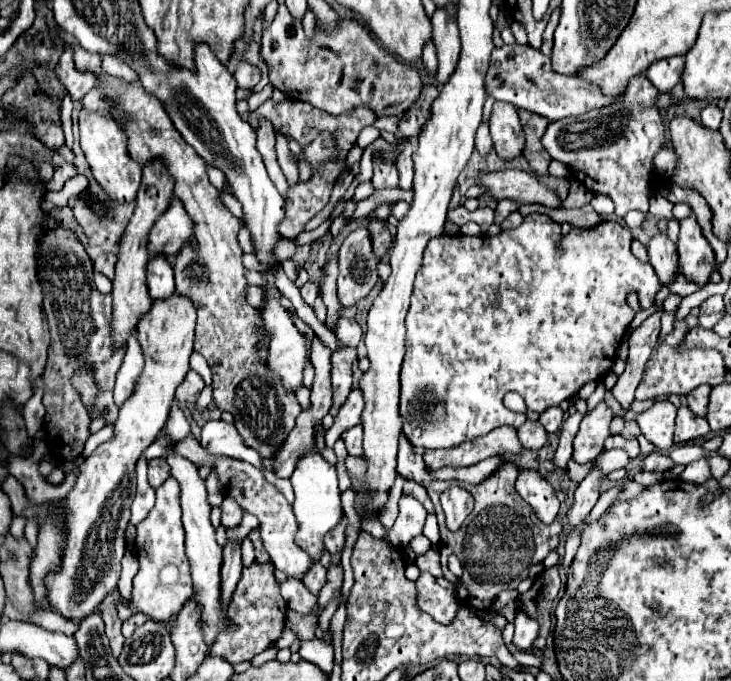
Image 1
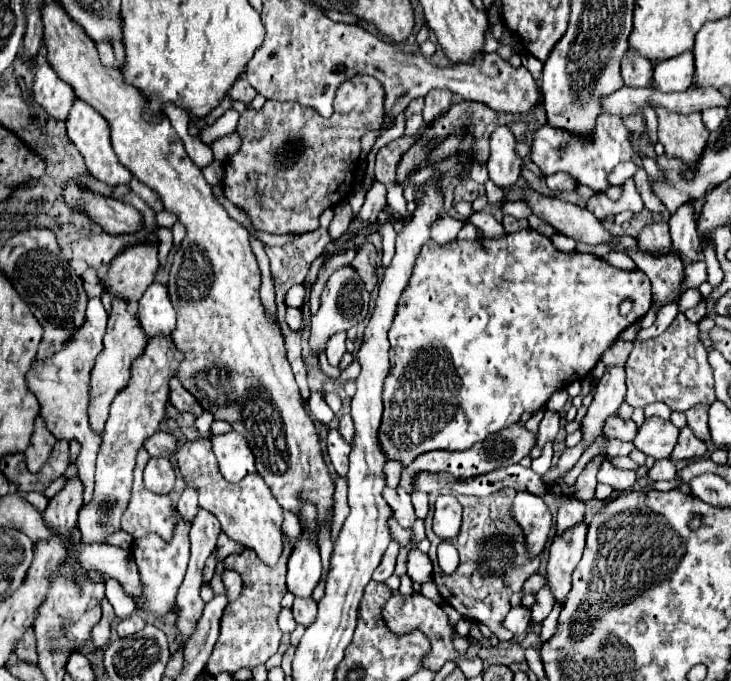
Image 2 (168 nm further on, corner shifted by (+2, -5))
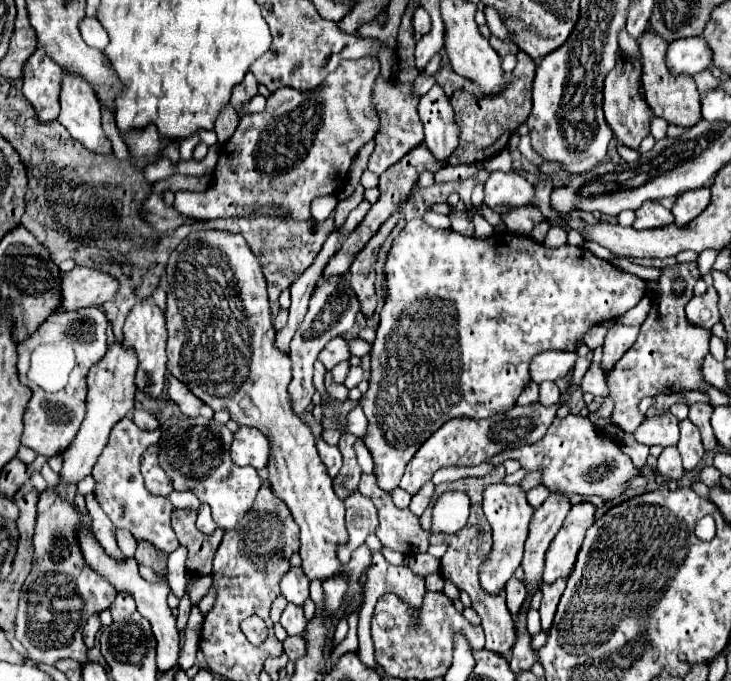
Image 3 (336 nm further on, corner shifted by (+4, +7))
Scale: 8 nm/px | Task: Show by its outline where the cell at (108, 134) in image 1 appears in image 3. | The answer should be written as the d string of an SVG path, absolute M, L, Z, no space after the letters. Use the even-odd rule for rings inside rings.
M63 70L63 84L61 84L61 114L57 118L67 130L69 134L79 140L87 150L95 152L95 154L113 154L111 142L103 132L101 126L101 104L93 92L93 88L77 74L71 74L67 70Z

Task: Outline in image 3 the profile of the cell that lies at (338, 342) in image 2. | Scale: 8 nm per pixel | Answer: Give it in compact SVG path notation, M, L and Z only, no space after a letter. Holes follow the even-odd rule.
M339 336L339 338L333 338L321 352L319 360L327 366L327 368L333 368L335 364L343 362L343 360L349 360L349 346L347 342Z

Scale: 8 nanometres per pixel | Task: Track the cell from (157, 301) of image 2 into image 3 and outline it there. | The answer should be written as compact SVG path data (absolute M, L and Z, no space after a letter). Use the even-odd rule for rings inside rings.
M143 298L141 302L137 302L133 306L133 310L129 312L125 326L123 326L123 336L125 336L125 344L131 346L137 352L139 358L139 368L137 368L137 376L135 376L135 384L143 394L149 396L161 396L165 390L165 342L167 342L167 330L165 330L165 312L153 302L153 298Z

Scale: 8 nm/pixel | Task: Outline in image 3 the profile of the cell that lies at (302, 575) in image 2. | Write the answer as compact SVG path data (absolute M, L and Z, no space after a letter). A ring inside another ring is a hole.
M289 568L289 572L281 578L281 594L287 598L287 602L303 606L303 602L309 598L309 578L305 576L303 568Z

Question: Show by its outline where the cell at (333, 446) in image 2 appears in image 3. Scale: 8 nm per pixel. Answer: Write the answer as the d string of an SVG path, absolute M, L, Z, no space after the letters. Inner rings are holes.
M319 438L317 440L317 448L319 448L319 454L321 454L321 460L323 460L323 464L327 466L327 470L329 470L329 474L335 478L337 476L337 472L341 470L341 452L339 452L339 448L335 446L335 444L329 444L329 442L325 442L323 438Z

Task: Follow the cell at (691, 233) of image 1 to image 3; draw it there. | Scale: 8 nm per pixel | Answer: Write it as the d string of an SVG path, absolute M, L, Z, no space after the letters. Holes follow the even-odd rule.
M699 188L693 192L683 192L681 196L677 196L671 212L675 216L675 224L679 228L687 226L693 218L697 218L709 204L709 188Z

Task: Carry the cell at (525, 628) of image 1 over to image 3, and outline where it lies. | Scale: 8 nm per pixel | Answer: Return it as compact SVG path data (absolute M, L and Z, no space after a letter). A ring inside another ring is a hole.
M511 578L511 580L505 584L505 592L507 592L507 608L509 608L509 612L515 616L515 614L521 610L525 598L527 598L525 584L519 582L519 580L515 580L515 578Z

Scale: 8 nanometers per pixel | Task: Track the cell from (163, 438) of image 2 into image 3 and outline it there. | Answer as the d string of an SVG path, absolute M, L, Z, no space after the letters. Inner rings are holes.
M135 410L133 412L133 422L141 428L141 430L155 430L159 426L157 418L145 410Z

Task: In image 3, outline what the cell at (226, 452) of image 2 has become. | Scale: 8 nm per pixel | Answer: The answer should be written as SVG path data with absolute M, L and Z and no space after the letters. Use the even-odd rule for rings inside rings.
M241 426L233 434L229 454L237 466L253 466L257 470L263 470L265 460L269 458L269 442L261 432L257 432L257 428Z

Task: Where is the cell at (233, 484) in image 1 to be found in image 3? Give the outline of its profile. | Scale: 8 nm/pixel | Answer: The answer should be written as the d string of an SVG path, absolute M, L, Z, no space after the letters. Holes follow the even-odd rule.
M181 418L177 422L163 426L163 436L159 440L159 464L173 480L175 490L191 490L195 496L211 506L213 520L223 530L233 530L251 510L257 492L263 484L255 468L239 468L229 460L229 452L221 450L219 442L219 422L207 418ZM193 466L209 466L205 476L195 476Z

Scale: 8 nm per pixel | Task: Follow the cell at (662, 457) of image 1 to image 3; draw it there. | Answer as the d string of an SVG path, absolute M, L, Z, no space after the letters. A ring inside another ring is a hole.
M667 446L661 456L657 458L657 472L667 478L679 480L683 476L683 466L681 466L681 456L675 446Z

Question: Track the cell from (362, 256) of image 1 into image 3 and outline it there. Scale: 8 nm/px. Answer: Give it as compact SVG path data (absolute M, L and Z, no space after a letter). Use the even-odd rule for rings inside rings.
M347 274L329 276L313 290L311 300L309 300L309 312L307 312L299 332L293 336L291 346L289 346L289 356L293 360L293 380L289 384L289 394L293 396L293 408L297 414L301 414L311 404L311 398L315 394L311 378L313 378L313 362L317 360L319 352L325 348L325 344L329 340L351 330L359 312L361 312L361 304L359 304L357 294L351 288Z

